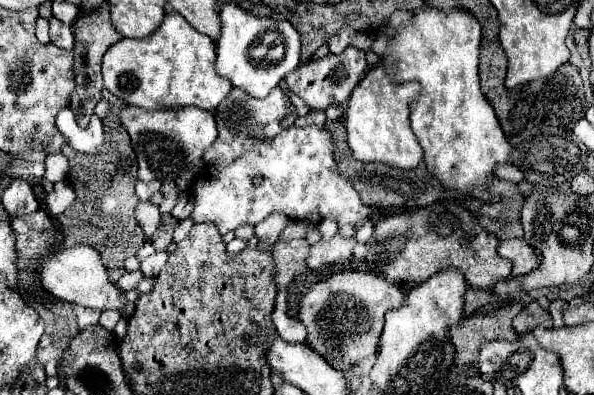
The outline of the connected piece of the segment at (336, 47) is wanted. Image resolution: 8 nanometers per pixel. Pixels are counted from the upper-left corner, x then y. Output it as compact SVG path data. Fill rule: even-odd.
M342 28L336 36L330 38L330 42L328 42L330 52L332 52L332 54L342 54L342 52L350 46L350 40L352 40L354 34L356 34L356 30L352 30L352 28Z

